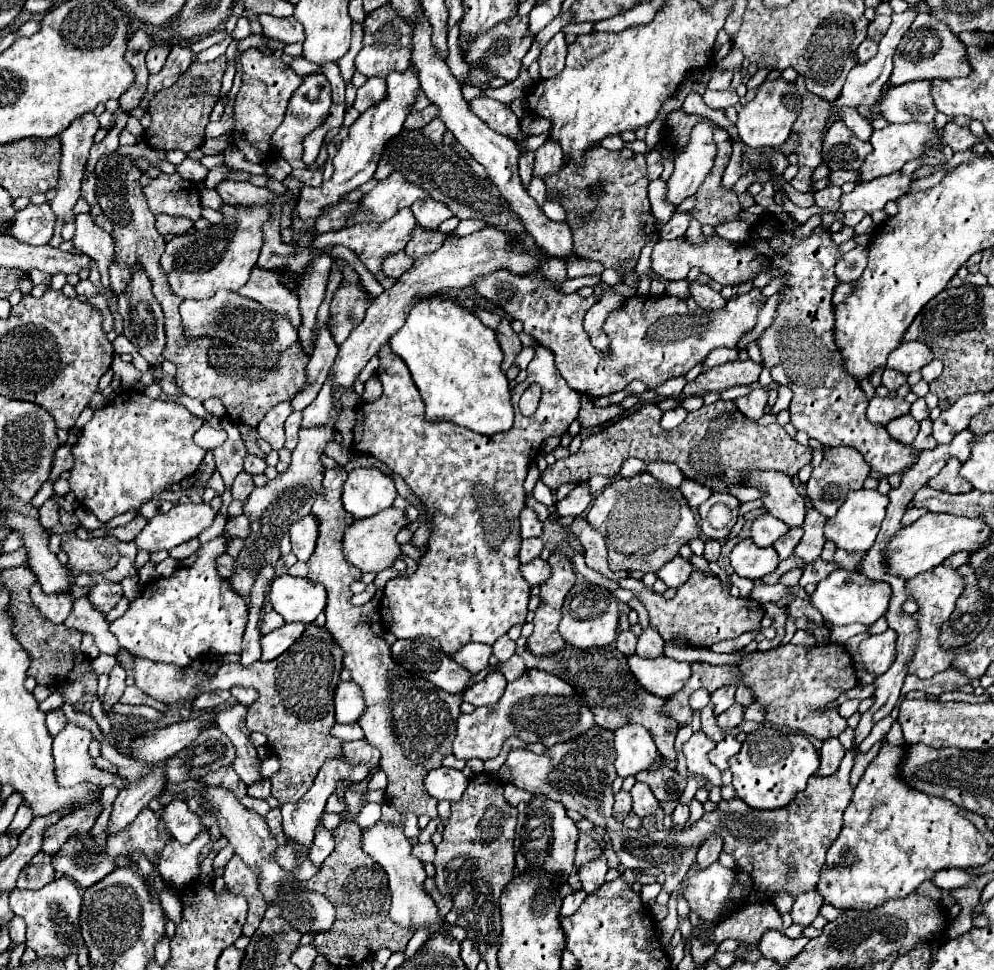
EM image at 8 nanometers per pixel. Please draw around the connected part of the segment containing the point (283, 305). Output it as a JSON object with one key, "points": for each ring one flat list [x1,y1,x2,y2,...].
{"points":[[255,267,251,271,251,277,245,283,245,287,239,289,237,293,261,303,263,307,267,307,287,319,291,319,291,323,295,327,301,325,299,297,295,293,291,293,289,289,285,289,273,271,265,271,265,269]]}

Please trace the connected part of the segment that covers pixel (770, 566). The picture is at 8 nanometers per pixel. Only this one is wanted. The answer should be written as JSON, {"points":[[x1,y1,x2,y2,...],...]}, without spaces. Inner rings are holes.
{"points":[[741,539,729,557,735,573,747,579,761,579,773,573,779,565,779,555,773,547,761,549,751,539]]}

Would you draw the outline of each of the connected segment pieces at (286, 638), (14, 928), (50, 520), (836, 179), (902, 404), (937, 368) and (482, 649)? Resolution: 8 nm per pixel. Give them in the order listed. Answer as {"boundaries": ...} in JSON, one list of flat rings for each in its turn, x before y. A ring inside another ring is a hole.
{"boundaries":[[[285,623,283,627,263,635,261,637,261,647,263,647,261,661,277,659,303,635,305,629,307,629,307,623]],[[13,917,9,935,11,935,11,947,17,947,17,945,25,943,25,921,19,919,19,917]],[[48,499,39,509,39,523,45,527,45,529,51,529,55,525,59,525,60,522,60,508,57,503]],[[831,171,831,185,843,185,847,181,859,183,859,171]],[[895,395,895,397,875,397,875,399,869,401,867,419,871,423,885,425,895,417,901,417,901,415,909,413,909,407,911,407,911,403,907,403,899,395]],[[933,359,931,363,927,363,923,369,921,369,921,375,923,375,923,381,931,383,933,379,937,379,943,371,943,363,939,359]],[[467,643,465,647,461,647,453,655,453,661,457,661,463,669,467,669,475,675,489,665,489,657,491,657,491,647,489,645,485,645,485,643]]]}

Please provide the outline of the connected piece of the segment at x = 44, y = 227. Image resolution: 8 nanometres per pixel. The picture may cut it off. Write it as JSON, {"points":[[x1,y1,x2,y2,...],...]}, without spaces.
{"points":[[49,203,29,205,15,215,15,223,11,225,11,235,27,245,49,245,55,229,55,215]]}

